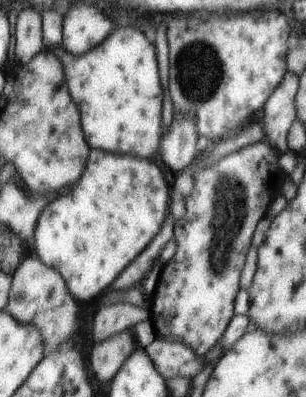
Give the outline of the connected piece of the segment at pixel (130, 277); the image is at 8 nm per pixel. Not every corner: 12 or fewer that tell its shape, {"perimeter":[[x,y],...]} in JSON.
{"perimeter":[[170,211],[160,234],[138,254],[110,289],[130,288],[146,276],[162,246],[172,238]]}

